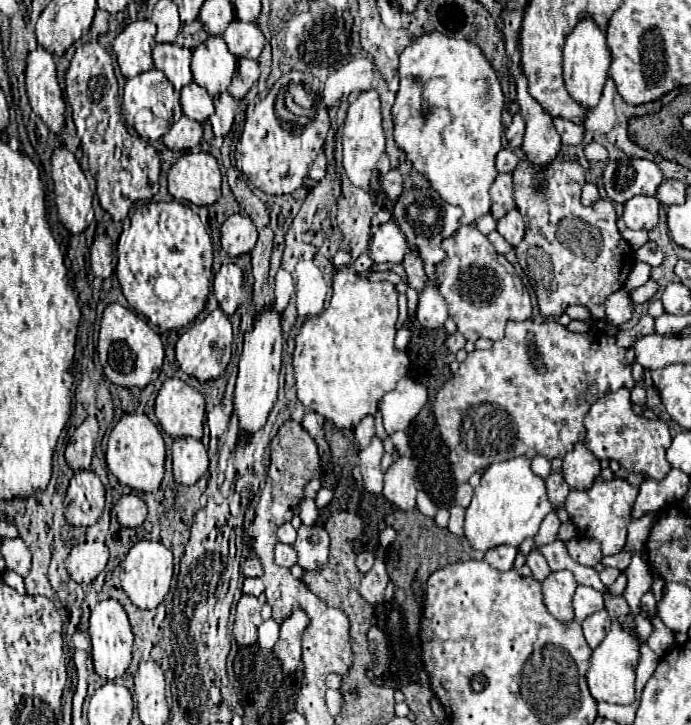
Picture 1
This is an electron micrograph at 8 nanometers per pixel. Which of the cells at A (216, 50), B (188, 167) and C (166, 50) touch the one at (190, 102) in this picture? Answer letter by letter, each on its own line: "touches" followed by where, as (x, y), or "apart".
A: touches (203, 87)
B: apart
C: touches (184, 85)

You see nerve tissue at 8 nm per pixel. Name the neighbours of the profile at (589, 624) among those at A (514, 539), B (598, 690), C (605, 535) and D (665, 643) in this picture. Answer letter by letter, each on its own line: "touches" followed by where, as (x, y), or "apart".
A: apart
B: touches (605, 636)
C: apart
D: apart

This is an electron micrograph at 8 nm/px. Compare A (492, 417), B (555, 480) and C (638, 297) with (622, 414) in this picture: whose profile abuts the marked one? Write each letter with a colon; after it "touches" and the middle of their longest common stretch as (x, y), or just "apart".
A: touches (593, 403)
B: apart
C: apart

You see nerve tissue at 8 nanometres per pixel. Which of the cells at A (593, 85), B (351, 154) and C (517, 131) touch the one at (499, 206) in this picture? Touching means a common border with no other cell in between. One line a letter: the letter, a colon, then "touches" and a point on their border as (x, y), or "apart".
A: apart
B: apart
C: apart

